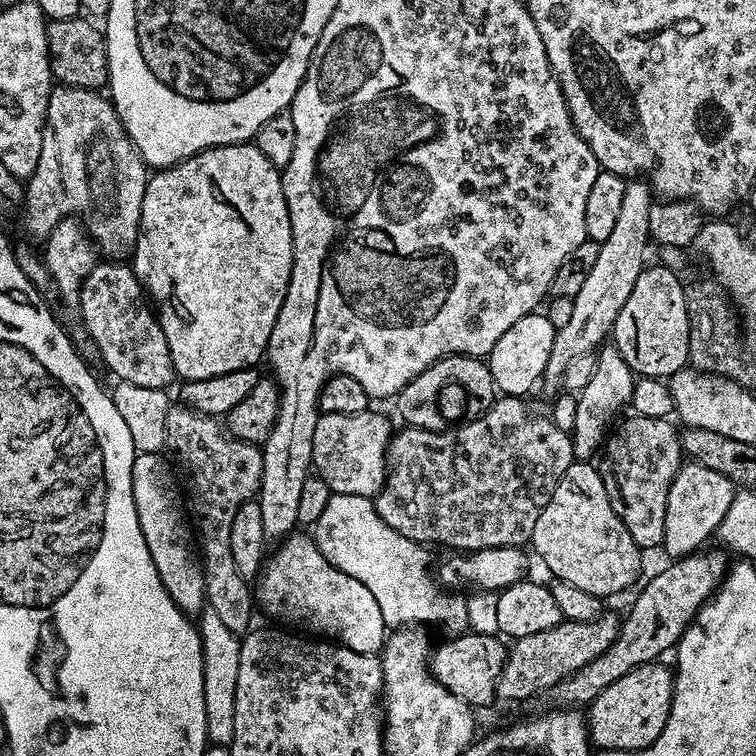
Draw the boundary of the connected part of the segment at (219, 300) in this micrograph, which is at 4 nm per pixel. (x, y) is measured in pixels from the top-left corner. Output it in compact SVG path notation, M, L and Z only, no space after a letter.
M255 143L223 144L217 148L207 148L186 158L182 162L172 164L168 168L153 171L148 177L146 198L142 198L142 218L140 233L135 250L130 257L130 267L146 289L154 311L158 317L162 333L166 336L173 360L173 370L181 381L214 378L218 374L230 374L234 370L251 368L265 359L268 351L270 330L274 330L274 322L278 318L278 310L282 310L282 302L286 298L286 290L290 286L292 273L292 231L290 230L290 214L286 206L286 198L282 194L280 181L281 169L276 168L262 155Z

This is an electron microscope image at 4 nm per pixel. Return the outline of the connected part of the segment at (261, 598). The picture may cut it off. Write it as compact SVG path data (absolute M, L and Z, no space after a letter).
M297 530L290 536L275 545L276 553L267 557L262 571L254 584L254 600L260 608L269 616L269 621L280 626L287 626L292 630L299 630L304 634L311 634L316 638L323 638L328 642L335 642L344 648L354 650L358 654L375 656L384 647L386 639L386 625L383 622L382 613L378 608L377 599L358 578L350 578L350 574L342 574L318 550L315 539L311 535L303 536L303 531Z

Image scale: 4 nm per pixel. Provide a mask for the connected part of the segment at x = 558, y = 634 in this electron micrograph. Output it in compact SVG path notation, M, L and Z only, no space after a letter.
M601 614L592 621L572 621L561 619L558 626L542 630L538 634L519 637L516 644L507 649L504 669L496 683L496 695L504 700L528 700L539 697L550 686L562 682L570 674L582 670L586 662L594 662L616 640L617 617Z

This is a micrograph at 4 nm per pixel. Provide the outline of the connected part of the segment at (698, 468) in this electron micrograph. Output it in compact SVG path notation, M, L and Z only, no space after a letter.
M695 462L685 463L668 491L663 551L668 551L669 557L679 558L703 549L707 545L704 543L713 539L722 518L726 518L726 510L730 510L730 502L737 491L737 485L718 474L718 470L706 470L706 466Z

